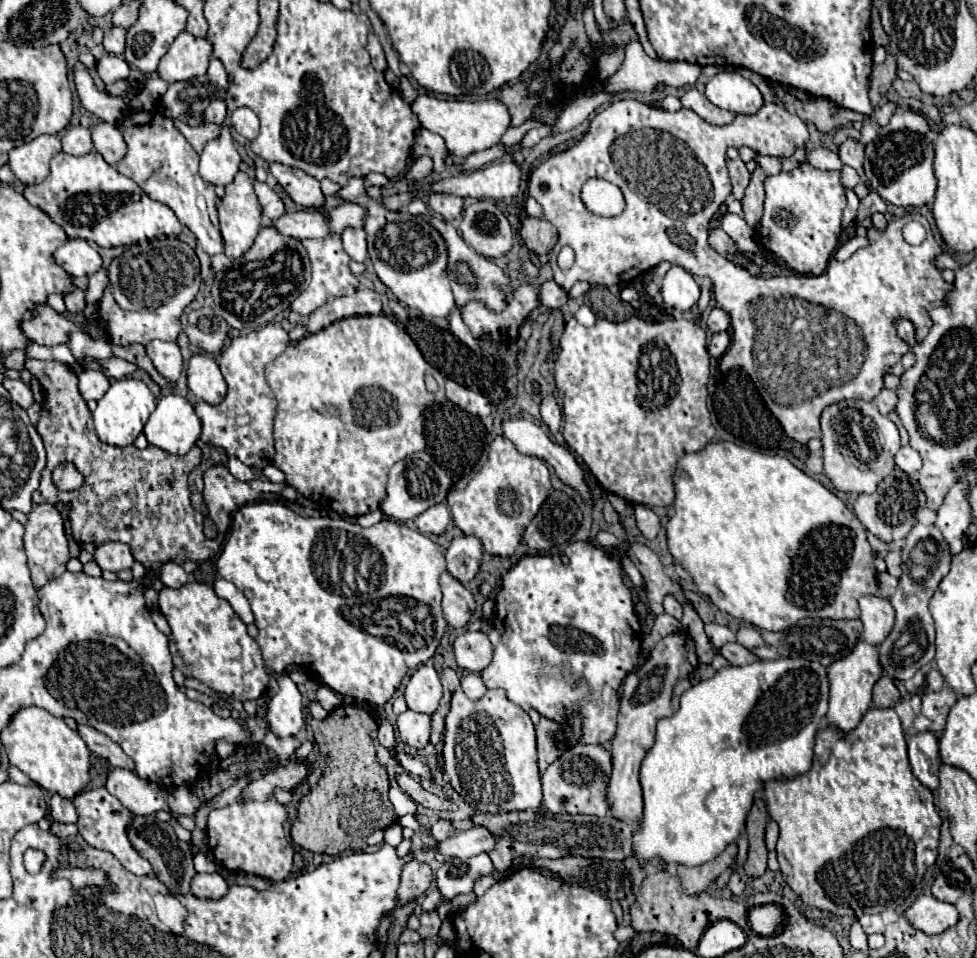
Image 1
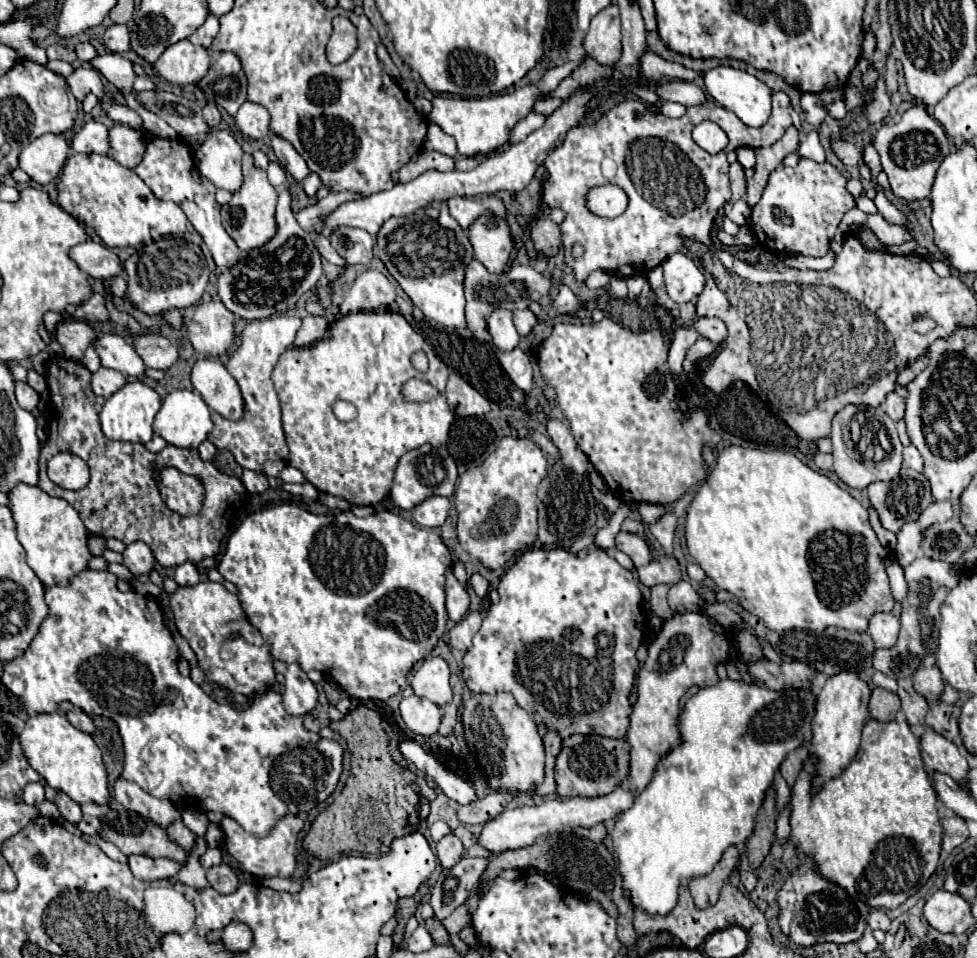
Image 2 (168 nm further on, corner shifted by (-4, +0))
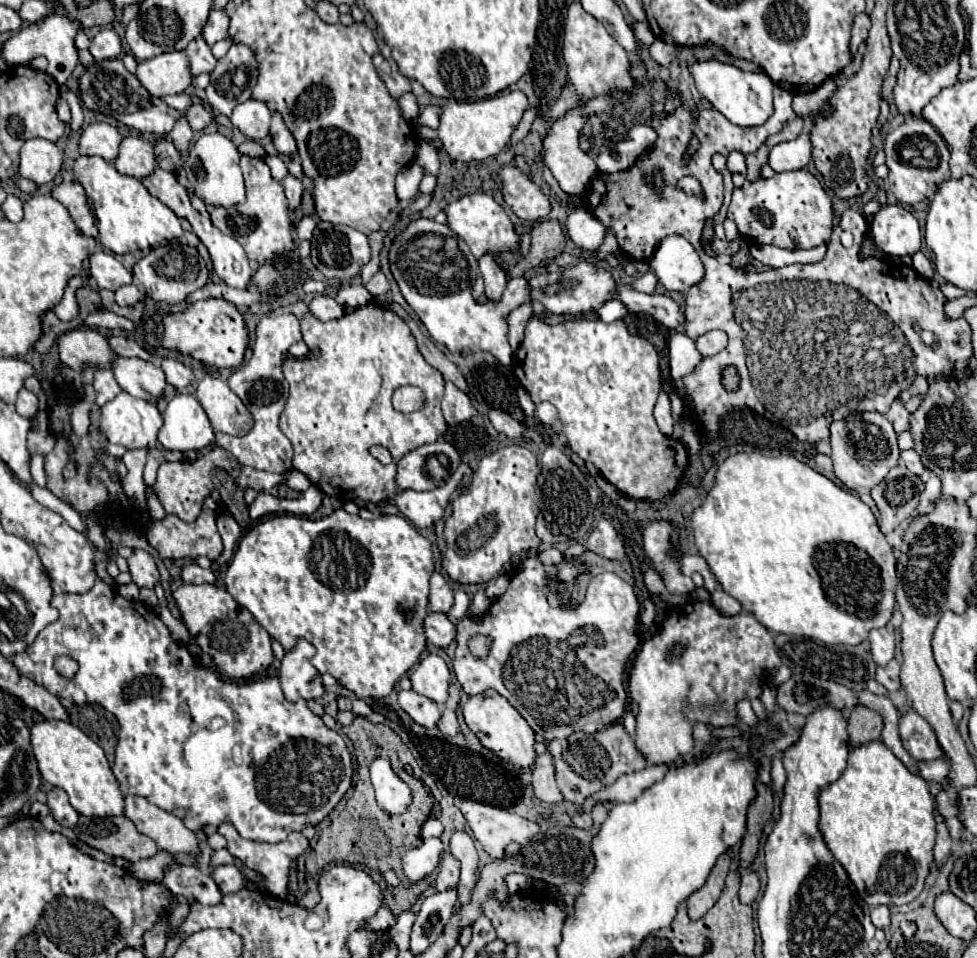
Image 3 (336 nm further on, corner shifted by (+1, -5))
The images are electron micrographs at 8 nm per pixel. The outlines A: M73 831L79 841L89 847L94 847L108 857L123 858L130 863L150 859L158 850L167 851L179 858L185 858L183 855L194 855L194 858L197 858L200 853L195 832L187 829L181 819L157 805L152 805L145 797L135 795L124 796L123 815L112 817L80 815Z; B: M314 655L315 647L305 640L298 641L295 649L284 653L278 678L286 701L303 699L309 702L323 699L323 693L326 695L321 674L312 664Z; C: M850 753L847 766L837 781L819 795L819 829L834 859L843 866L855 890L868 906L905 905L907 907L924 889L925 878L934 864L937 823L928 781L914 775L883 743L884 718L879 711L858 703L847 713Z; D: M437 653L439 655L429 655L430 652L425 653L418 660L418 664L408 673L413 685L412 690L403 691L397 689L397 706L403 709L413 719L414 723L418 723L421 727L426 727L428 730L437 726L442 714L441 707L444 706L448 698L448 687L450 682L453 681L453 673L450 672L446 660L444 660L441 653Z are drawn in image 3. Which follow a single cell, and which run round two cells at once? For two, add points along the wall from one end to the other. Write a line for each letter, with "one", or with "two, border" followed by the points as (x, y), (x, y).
A: two, border (123, 814), (140, 832), (148, 836), (158, 849)
B: one
C: two, border (880, 739), (865, 742), (851, 747)
D: two, border (411, 690), (430, 698), (441, 706)

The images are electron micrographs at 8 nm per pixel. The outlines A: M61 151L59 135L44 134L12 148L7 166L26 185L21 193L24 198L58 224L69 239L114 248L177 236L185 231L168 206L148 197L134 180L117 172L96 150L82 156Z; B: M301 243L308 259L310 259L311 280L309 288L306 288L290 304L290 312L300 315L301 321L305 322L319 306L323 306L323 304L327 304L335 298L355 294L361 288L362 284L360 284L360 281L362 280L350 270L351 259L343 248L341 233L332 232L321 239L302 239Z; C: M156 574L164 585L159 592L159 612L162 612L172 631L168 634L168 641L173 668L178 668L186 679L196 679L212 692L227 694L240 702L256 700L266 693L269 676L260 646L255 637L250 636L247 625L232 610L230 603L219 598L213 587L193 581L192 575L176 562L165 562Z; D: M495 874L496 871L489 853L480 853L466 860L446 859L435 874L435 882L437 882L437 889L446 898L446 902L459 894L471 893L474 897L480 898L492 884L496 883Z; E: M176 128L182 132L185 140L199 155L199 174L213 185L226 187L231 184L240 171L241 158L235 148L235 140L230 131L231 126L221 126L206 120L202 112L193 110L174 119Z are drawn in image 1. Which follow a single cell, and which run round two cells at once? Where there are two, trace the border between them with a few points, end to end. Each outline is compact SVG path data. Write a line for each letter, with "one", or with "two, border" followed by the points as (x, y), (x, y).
A: two, border (60, 152), (49, 162), (49, 171), (41, 182), (33, 182), (26, 185)
B: one
C: two, border (191, 580), (178, 587), (164, 586)
D: two, border (494, 874), (483, 875), (471, 888), (472, 894)
E: two, border (221, 126), (219, 135), (209, 142), (198, 154)

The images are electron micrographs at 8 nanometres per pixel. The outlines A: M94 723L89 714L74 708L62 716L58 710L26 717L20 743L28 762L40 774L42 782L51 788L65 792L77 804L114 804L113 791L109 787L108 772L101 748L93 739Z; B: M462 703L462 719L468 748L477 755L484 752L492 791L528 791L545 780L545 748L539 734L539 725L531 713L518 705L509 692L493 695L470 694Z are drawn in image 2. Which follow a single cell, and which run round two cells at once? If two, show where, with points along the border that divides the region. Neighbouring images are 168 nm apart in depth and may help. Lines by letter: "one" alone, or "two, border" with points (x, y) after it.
A: two, border (66, 715), (66, 718), (73, 725), (92, 735)
B: one

